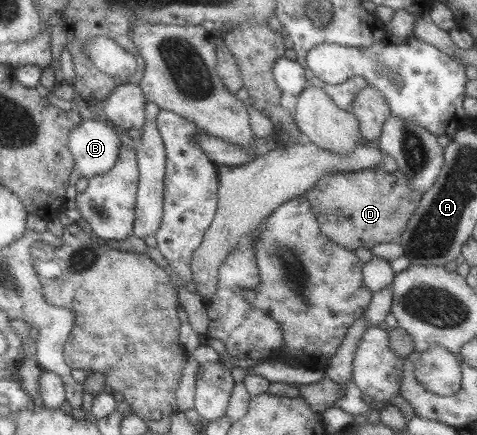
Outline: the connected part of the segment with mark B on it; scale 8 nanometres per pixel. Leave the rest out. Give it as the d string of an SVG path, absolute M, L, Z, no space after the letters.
M82 120L68 135L68 149L81 176L90 179L106 173L117 160L121 146L116 132L97 120Z

